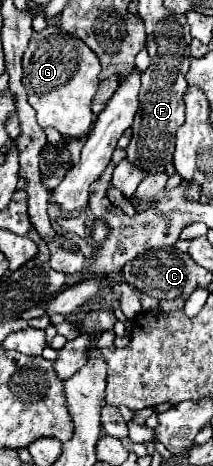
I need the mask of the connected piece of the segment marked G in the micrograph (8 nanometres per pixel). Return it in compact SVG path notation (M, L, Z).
M51 24L31 36L29 48L23 54L23 86L29 96L29 104L37 112L37 124L41 128L57 128L65 138L83 138L93 126L91 102L99 88L99 58L77 36L63 32Z

